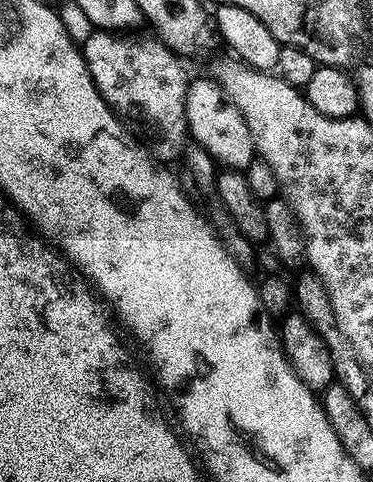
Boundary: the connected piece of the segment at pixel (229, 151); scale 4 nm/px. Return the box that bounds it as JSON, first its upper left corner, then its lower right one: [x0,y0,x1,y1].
[184,77,257,171]

